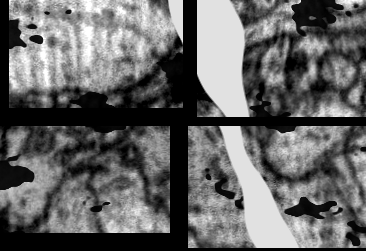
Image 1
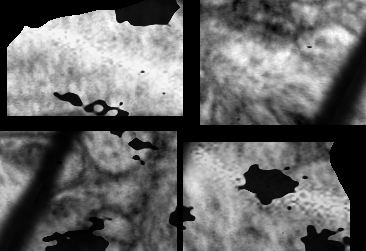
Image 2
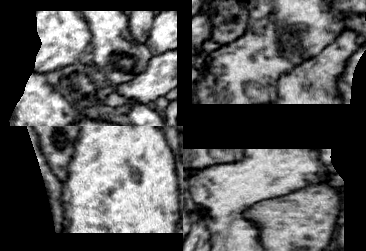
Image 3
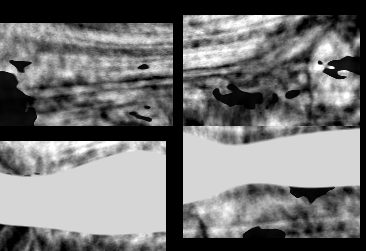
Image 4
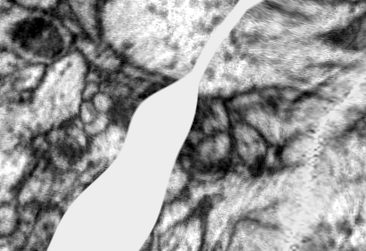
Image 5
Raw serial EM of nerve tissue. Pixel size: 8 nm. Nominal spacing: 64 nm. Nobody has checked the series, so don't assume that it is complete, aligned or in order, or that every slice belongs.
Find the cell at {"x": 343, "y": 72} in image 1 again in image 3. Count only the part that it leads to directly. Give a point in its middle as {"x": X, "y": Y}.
{"x": 141, "y": 16}

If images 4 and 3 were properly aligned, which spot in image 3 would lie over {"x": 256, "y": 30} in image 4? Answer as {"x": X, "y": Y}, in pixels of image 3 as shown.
{"x": 131, "y": 126}

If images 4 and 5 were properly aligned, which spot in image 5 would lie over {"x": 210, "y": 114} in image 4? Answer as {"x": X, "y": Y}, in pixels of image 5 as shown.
{"x": 236, "y": 158}

